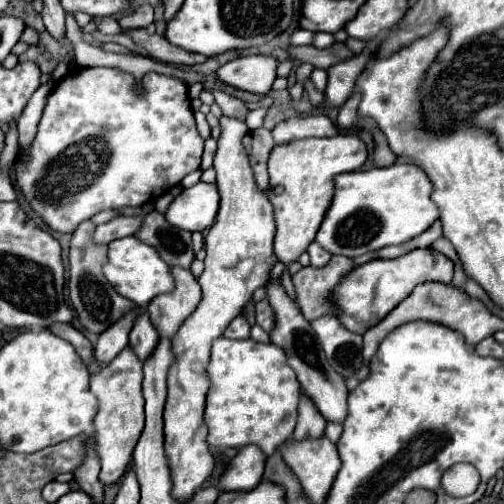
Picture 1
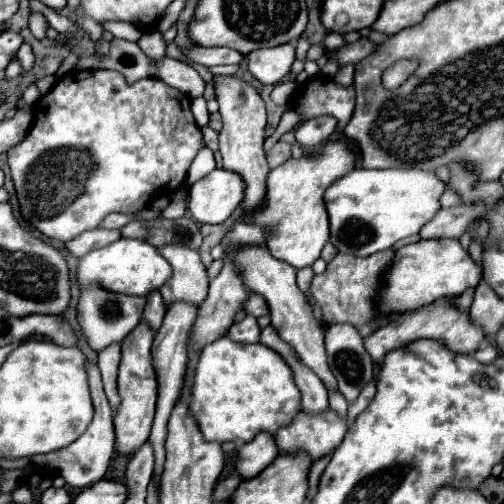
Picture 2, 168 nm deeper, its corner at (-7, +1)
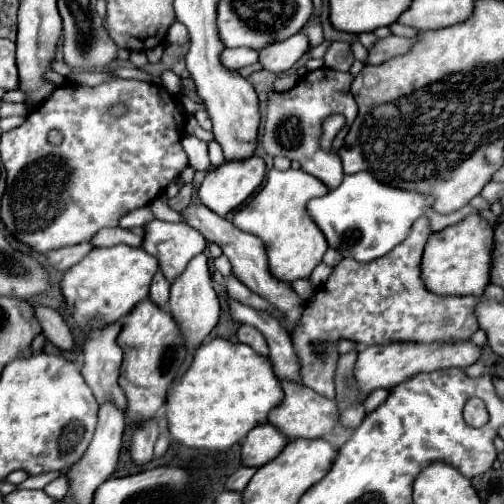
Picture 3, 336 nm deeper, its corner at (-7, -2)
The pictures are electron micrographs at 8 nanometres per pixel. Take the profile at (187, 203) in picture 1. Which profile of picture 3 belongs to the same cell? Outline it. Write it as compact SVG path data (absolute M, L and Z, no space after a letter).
M256 155L246 161L224 163L206 173L198 189L198 199L216 215L226 217L258 189L264 175L266 163Z

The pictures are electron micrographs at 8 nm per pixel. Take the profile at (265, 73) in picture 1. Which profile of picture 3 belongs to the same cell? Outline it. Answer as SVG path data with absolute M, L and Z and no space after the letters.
M304 33L292 35L288 41L266 45L258 51L258 61L264 71L274 75L286 73L308 51L308 37Z

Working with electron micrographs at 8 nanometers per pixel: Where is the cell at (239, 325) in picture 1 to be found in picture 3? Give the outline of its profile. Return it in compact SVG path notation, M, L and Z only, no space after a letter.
M240 325L240 329L236 331L236 337L238 337L240 343L250 345L256 353L260 353L260 355L268 355L268 345L266 345L264 337L262 337L260 331L254 329L252 325Z

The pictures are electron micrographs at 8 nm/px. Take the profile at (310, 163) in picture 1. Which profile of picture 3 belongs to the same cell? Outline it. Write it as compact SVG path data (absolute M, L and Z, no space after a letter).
M270 169L262 189L234 215L234 225L238 225L240 231L252 233L264 241L268 265L274 277L292 283L296 279L310 277L312 269L322 261L328 241L324 239L324 233L320 233L320 227L312 225L306 205L312 197L320 197L326 191L330 189L320 179L310 177L302 169Z

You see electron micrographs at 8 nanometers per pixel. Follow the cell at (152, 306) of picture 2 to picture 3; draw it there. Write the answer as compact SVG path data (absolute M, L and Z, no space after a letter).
M158 271L152 279L152 287L150 287L150 301L156 303L158 307L164 307L170 299L170 283L164 279L162 271Z

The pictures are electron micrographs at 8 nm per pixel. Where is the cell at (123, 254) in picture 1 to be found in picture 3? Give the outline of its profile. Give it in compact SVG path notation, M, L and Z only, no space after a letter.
M114 245L92 249L92 253L64 273L60 283L72 319L82 325L84 333L92 333L126 317L140 301L148 297L150 281L158 267L156 257L146 253L142 247Z

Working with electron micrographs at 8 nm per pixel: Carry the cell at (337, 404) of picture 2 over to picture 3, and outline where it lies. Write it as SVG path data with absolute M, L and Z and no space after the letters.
M420 217L412 225L412 233L396 245L396 249L376 261L370 263L358 263L352 259L342 259L328 281L316 291L316 297L306 305L304 315L300 319L300 325L292 333L292 343L294 351L300 359L300 375L304 379L304 385L320 393L322 397L334 399L334 369L338 361L338 351L336 351L336 341L340 337L352 339L360 345L384 345L388 341L418 341L418 343L432 343L432 341L460 341L460 339L470 339L474 331L478 331L478 321L476 321L476 305L478 297L438 297L430 291L424 289L420 281L420 259L422 251L426 245L426 239L430 235L428 229L428 219Z

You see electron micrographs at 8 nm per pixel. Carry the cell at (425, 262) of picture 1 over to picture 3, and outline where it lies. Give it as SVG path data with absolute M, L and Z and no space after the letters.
M468 215L456 225L450 225L428 237L424 247L420 277L426 289L436 295L476 295L482 297L490 283L490 253L492 253L492 227L478 215Z

